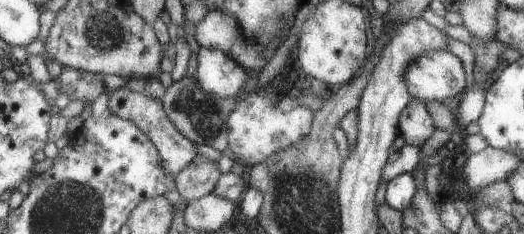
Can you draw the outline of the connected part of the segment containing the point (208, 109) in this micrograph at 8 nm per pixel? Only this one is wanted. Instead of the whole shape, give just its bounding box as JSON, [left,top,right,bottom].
[162,76,241,153]

